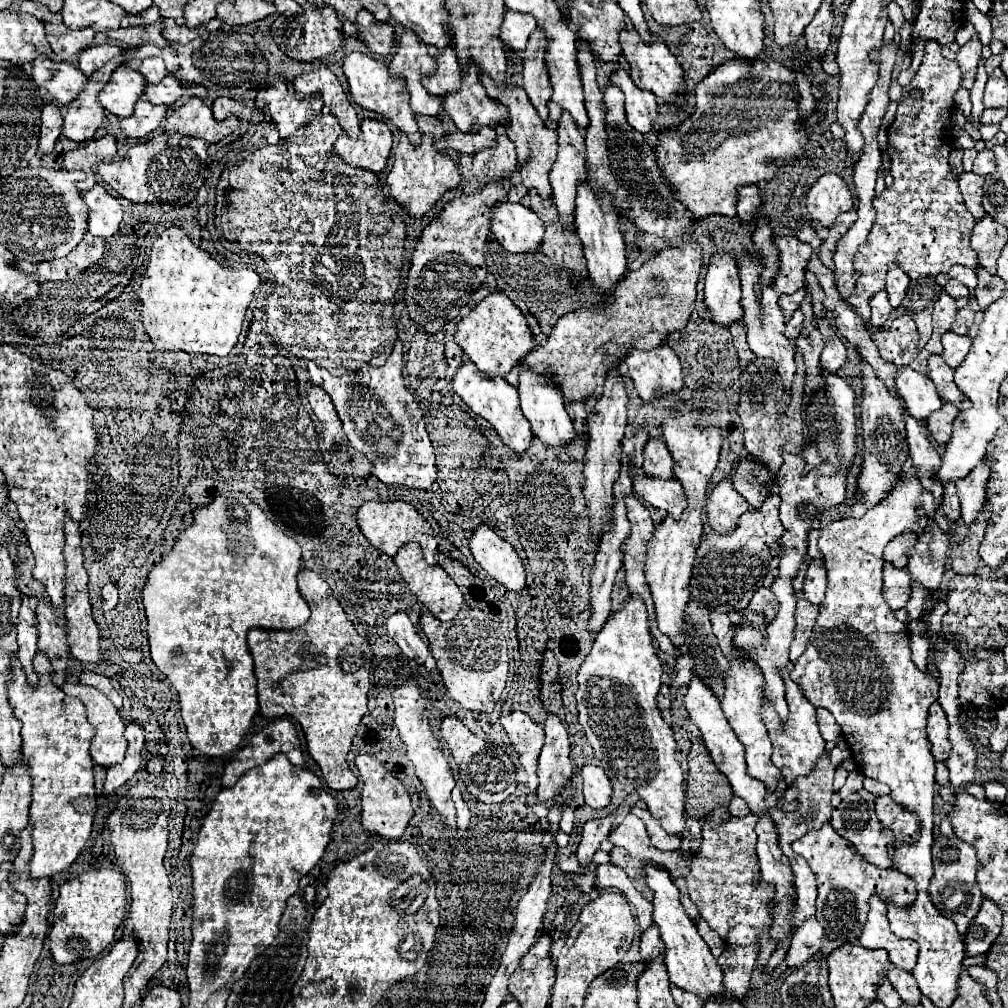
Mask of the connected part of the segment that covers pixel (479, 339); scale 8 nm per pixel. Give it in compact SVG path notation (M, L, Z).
M492 292L478 302L470 314L460 320L454 340L476 364L476 368L488 376L506 376L534 348L532 332L524 314L504 292Z

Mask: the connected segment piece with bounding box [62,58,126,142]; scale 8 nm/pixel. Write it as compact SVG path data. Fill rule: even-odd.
M126 58L110 60L108 64L104 64L104 68L96 70L92 76L88 76L84 90L80 92L80 96L76 96L76 100L72 100L72 104L66 108L66 114L64 114L62 134L68 140L84 142L84 140L92 138L92 134L102 126L106 110L98 102L98 92L104 88L104 84L108 82L114 68L118 68L124 62L126 62Z

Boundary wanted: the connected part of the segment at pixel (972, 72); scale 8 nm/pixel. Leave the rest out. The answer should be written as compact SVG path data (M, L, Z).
M978 34L972 36L972 40L964 46L960 46L960 50L956 52L956 62L960 64L960 68L964 70L964 88L972 88L974 86L974 78L976 78L976 70L978 70L978 62L980 62L980 50L982 44L978 40Z

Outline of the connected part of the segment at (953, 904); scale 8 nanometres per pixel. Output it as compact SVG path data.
M938 836L932 846L932 860L934 860L934 876L928 888L932 902L942 912L942 916L954 920L958 932L964 938L964 932L968 932L972 920L976 918L976 912L980 910L980 904L984 902L984 896L976 884L976 872L980 870L976 850L966 842L962 842L960 838L948 840L944 836Z

